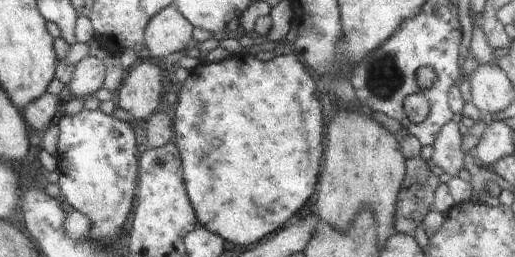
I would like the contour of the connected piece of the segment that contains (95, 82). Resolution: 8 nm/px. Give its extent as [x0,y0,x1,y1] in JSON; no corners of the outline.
[67,56,105,99]

